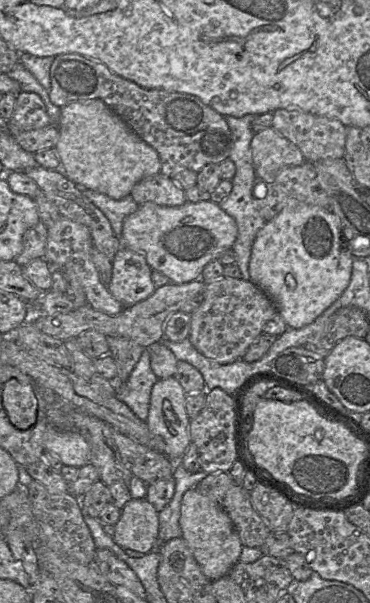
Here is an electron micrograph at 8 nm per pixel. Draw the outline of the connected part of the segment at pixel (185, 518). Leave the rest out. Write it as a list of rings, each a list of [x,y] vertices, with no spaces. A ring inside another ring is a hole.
[[[191,488],[183,495],[179,525],[181,537],[192,551],[203,574],[211,581],[223,577],[239,562],[243,545],[232,520],[217,502],[197,488]]]

